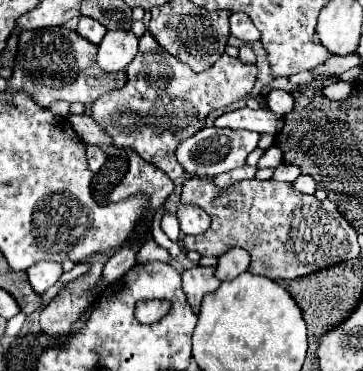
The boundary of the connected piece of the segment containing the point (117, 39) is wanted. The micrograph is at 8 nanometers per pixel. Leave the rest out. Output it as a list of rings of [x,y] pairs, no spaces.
[[[107,31],[97,53],[97,65],[107,71],[123,71],[137,55],[139,39],[133,31]]]

